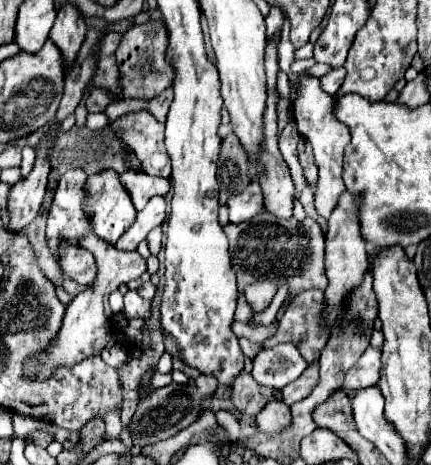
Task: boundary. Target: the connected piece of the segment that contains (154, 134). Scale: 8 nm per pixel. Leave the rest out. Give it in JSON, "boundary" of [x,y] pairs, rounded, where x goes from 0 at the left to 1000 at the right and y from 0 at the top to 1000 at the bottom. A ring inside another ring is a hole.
{"boundary":[[[313,239],[267,260],[271,290],[313,325],[327,359],[350,376],[392,381],[397,355],[378,308],[383,269],[364,265],[346,239]]]}

